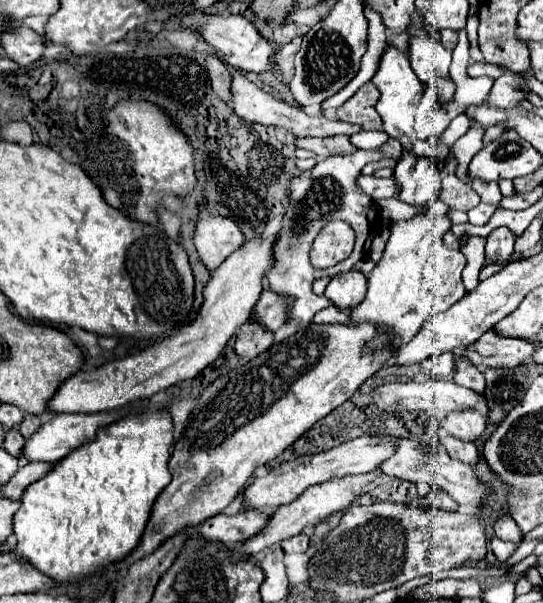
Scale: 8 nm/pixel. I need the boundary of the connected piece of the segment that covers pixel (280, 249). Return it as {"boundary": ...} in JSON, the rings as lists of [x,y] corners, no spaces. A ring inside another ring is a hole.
{"boundary":[[[385,142],[381,148],[375,148],[375,150],[357,150],[355,154],[349,154],[349,156],[325,158],[325,160],[317,162],[317,166],[311,170],[309,178],[293,178],[291,180],[291,186],[289,186],[291,204],[287,208],[283,226],[279,230],[279,238],[277,238],[277,244],[273,250],[275,266],[267,272],[267,280],[269,280],[269,288],[273,292],[287,294],[287,296],[295,298],[295,302],[289,306],[289,318],[299,322],[303,328],[313,320],[315,312],[327,308],[325,306],[327,298],[315,296],[311,290],[311,284],[317,278],[335,276],[339,272],[351,270],[361,258],[367,256],[371,240],[379,232],[379,224],[373,224],[373,222],[379,222],[379,212],[375,208],[375,202],[359,190],[357,178],[365,164],[377,162],[383,158],[389,158],[389,142]],[[327,220],[347,220],[351,224],[351,228],[357,234],[355,250],[347,260],[339,262],[337,266],[327,268],[327,270],[315,270],[309,262],[309,248],[311,248],[317,232],[321,230],[321,226],[327,224]]]}

